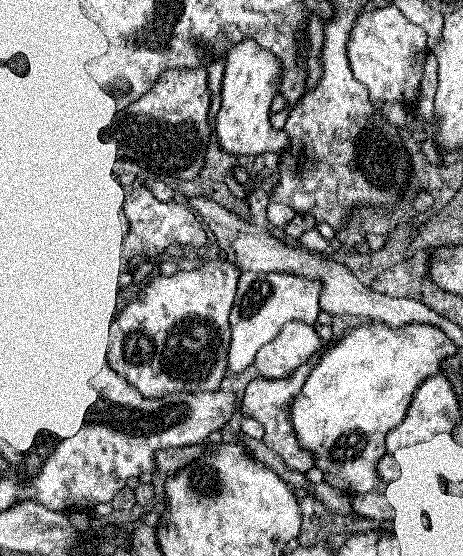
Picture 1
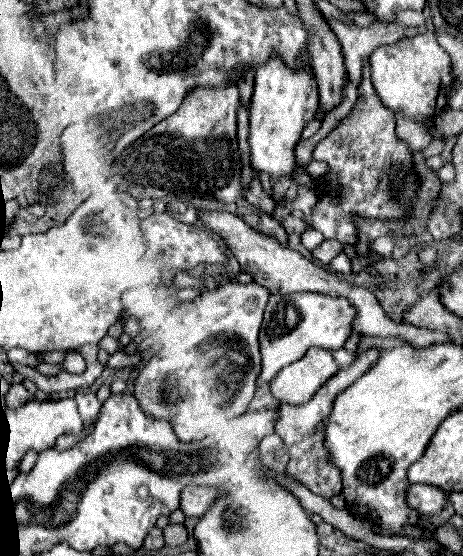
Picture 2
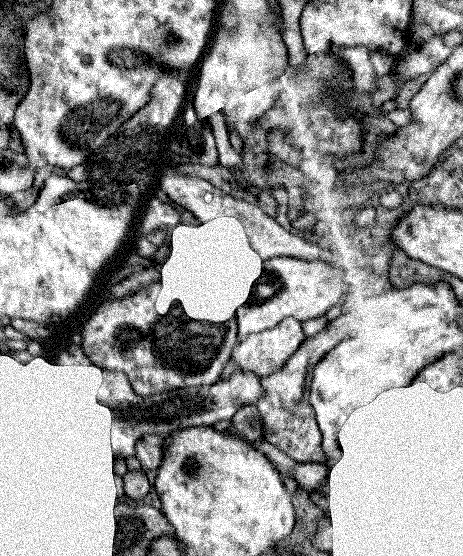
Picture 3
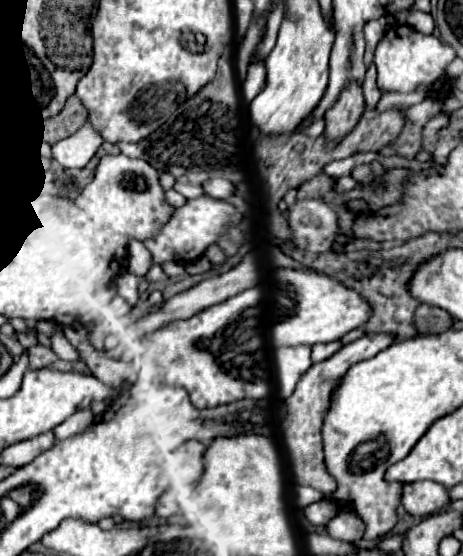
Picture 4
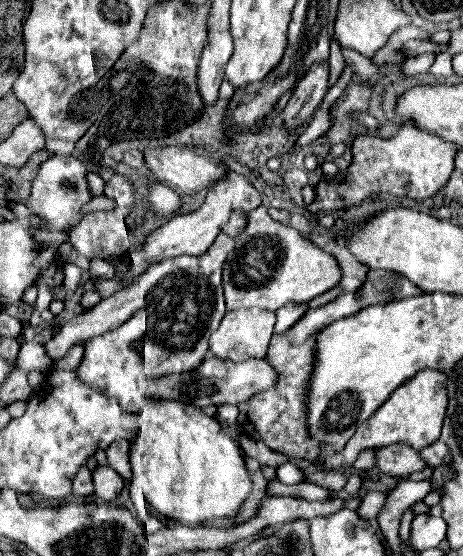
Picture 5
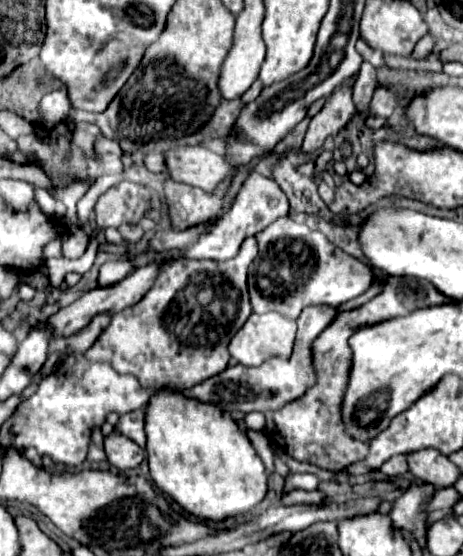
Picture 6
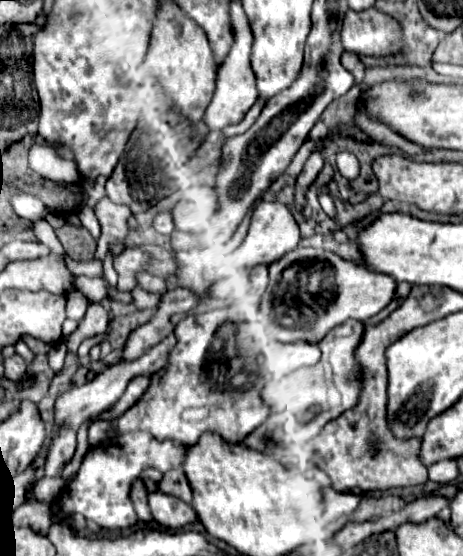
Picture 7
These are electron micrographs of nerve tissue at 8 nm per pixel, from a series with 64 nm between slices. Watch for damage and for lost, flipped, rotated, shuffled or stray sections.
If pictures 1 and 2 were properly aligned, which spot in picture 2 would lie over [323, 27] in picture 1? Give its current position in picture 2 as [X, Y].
[354, 55]

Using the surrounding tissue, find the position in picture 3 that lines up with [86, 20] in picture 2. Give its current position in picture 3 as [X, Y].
[56, 18]

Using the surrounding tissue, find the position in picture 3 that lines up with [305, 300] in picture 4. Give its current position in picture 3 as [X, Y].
[297, 276]

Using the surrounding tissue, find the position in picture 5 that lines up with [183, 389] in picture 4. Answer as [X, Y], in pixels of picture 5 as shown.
[117, 392]

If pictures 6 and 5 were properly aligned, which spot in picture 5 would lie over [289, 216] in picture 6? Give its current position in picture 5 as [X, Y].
[262, 209]

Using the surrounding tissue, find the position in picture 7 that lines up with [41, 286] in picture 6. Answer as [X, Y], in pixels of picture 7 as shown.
[71, 361]

